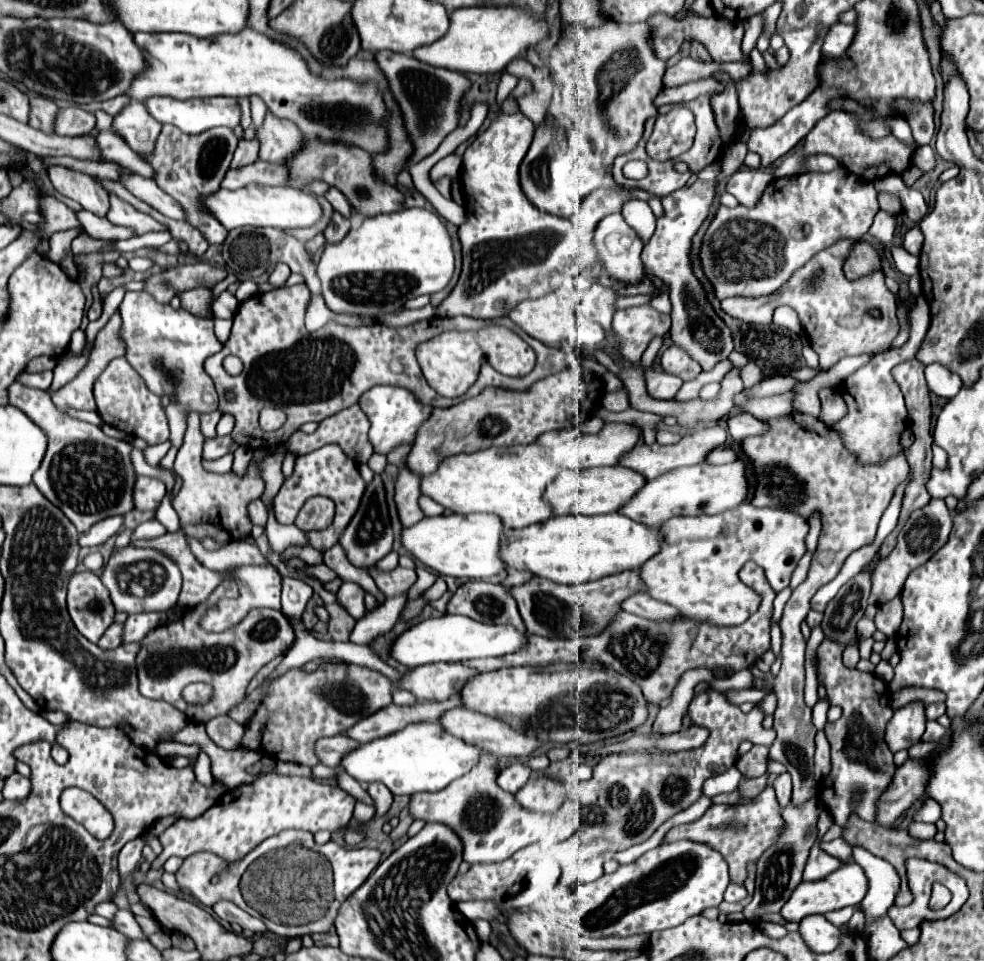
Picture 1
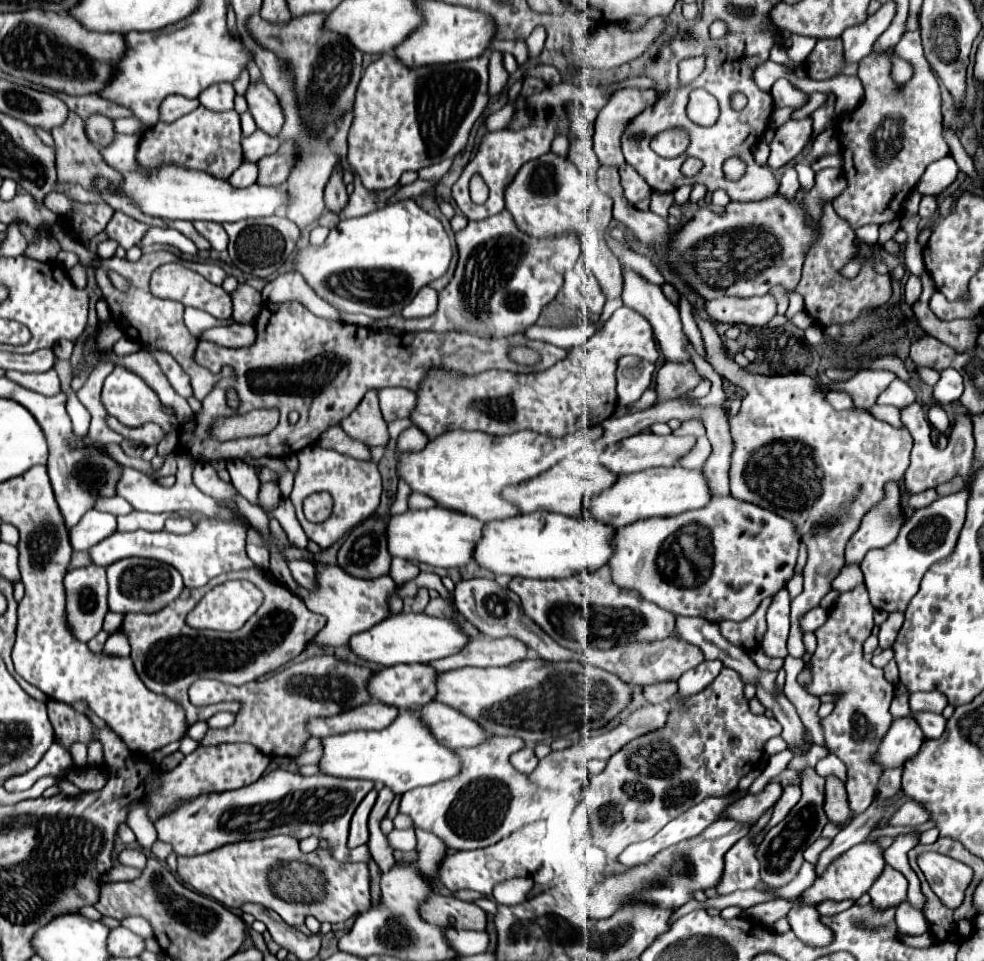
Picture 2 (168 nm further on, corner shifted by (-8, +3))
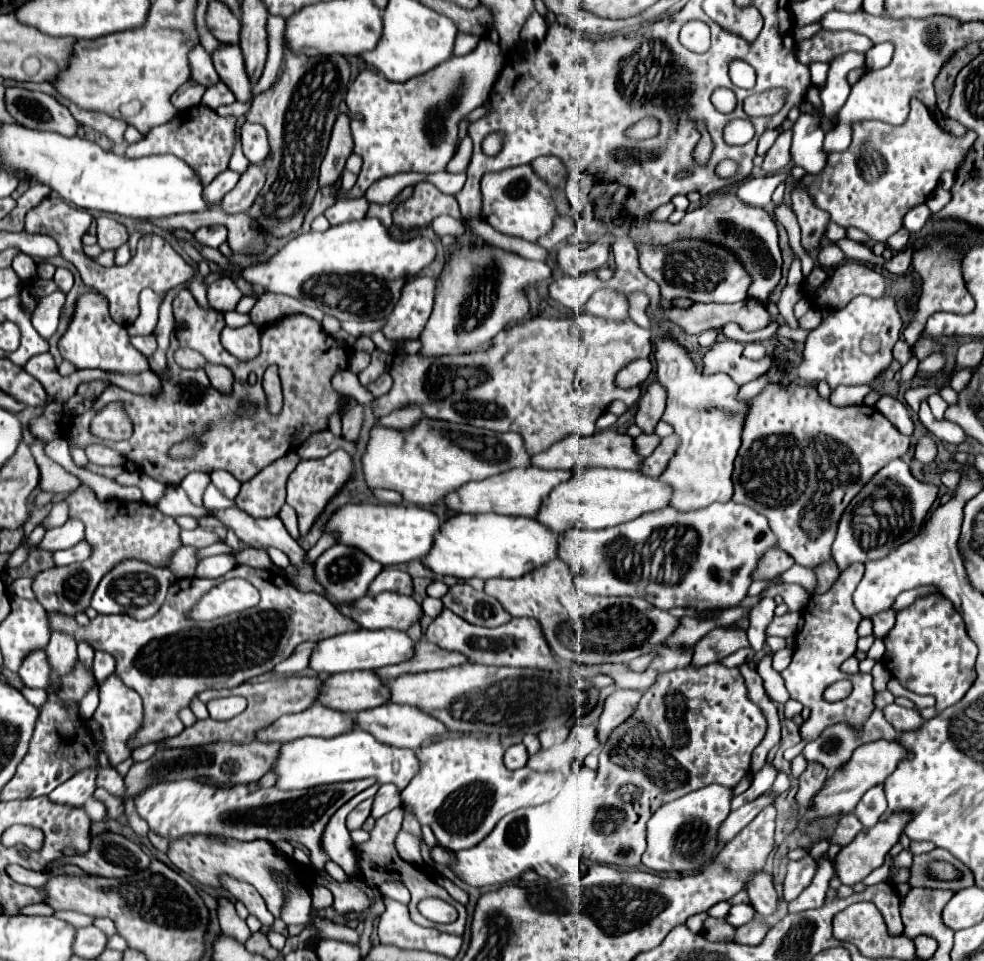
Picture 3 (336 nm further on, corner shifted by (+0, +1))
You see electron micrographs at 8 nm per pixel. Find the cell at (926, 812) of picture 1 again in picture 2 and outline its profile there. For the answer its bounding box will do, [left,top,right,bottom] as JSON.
[890,800,930,826]

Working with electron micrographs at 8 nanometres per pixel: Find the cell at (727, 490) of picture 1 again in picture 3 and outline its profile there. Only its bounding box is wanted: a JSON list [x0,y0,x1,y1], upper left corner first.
[536,468,670,532]

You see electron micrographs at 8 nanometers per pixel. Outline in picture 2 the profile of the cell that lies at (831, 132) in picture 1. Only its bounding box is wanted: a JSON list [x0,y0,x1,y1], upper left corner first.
[832,32,950,230]

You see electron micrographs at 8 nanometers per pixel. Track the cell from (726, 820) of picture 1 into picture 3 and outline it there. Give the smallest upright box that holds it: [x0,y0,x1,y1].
[732,762,778,808]

